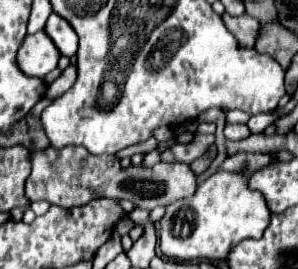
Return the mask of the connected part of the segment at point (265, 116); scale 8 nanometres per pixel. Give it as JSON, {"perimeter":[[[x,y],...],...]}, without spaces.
{"perimeter":[[[270,111],[270,113],[260,113],[260,115],[250,117],[248,127],[250,127],[250,131],[252,131],[252,133],[262,133],[268,125],[276,123],[278,119],[280,119],[280,115],[278,115],[276,111]]]}

